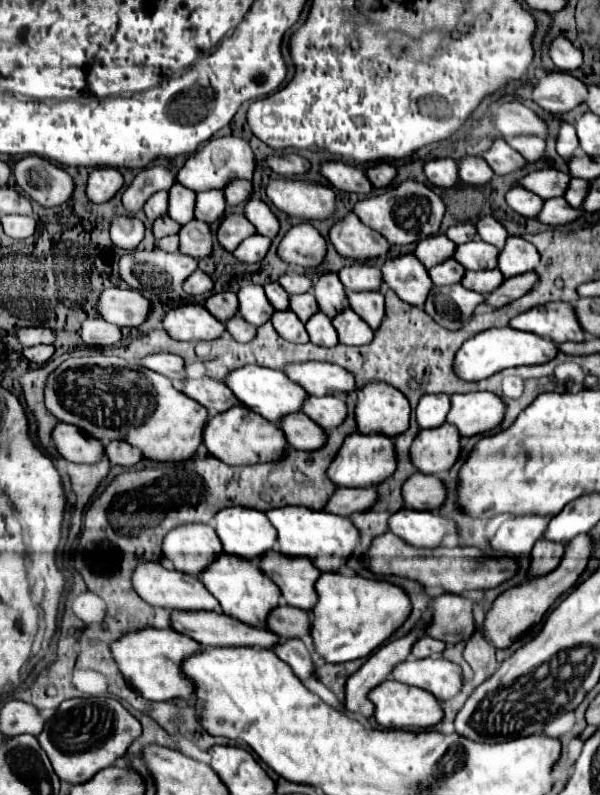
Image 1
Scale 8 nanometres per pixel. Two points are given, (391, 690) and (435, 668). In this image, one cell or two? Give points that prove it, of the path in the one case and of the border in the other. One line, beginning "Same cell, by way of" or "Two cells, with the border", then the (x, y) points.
Two cells, with the border (389, 679), (398, 681), (399, 683), (404, 683), (408, 686), (420, 687), (421, 689), (428, 691), (430, 694), (433, 694), (440, 702), (443, 703)

